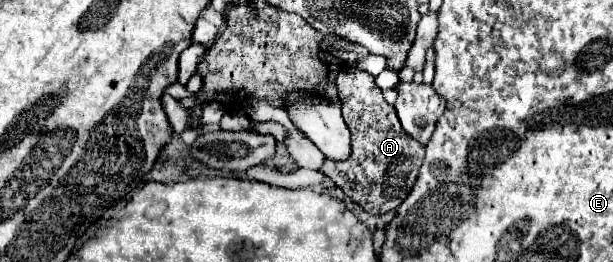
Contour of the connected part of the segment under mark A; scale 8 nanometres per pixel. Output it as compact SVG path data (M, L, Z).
M354 66L344 68L336 78L336 88L342 116L350 130L352 152L346 162L334 162L326 158L320 172L332 178L334 184L340 186L342 192L366 212L386 214L396 210L416 182L424 160L424 146L404 132L394 106L388 106L382 90L374 84L374 76L368 72L362 72Z

